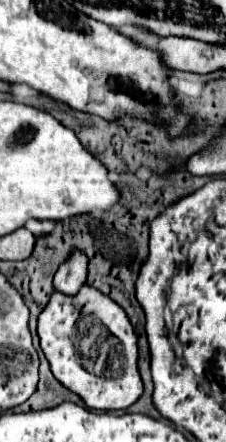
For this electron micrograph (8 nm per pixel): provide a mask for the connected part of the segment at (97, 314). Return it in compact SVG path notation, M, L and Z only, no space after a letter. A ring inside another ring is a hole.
M84 285L78 297L62 297L62 293L54 291L50 303L38 317L38 335L40 347L52 367L54 377L70 391L82 397L82 401L90 409L98 411L120 411L134 405L144 393L142 377L138 373L138 337L124 313L124 309L110 301L110 297L102 297L102 293ZM88 321L94 321L94 329L110 329L118 341L122 341L122 349L126 349L126 373L122 377L114 377L114 381L102 381L102 377L94 377L94 361L86 357L86 369L82 369L82 361L78 361L78 349L74 349L74 337L82 337L84 345L84 329L88 329Z

